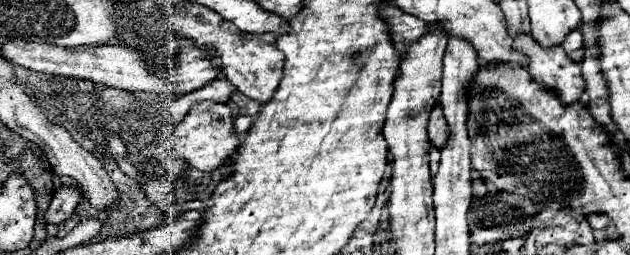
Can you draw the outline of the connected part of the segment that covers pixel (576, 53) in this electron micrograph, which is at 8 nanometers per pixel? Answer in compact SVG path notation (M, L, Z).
M573 29L567 37L565 37L565 41L563 41L563 45L561 45L563 49L565 49L565 53L573 59L573 61L581 61L583 59L583 33L579 31L579 29Z

